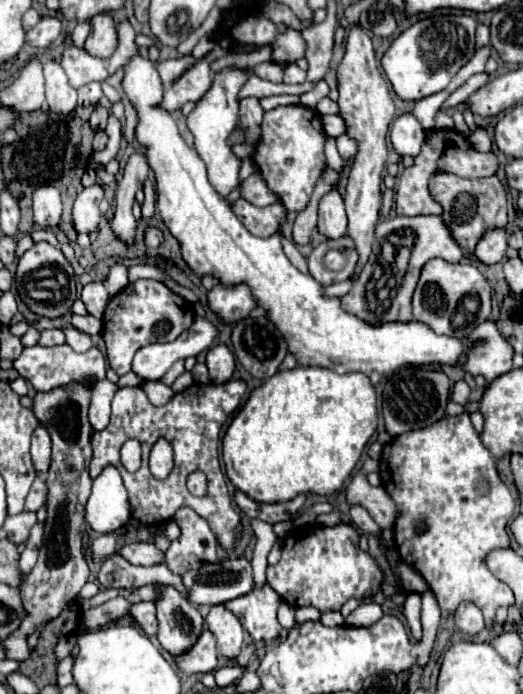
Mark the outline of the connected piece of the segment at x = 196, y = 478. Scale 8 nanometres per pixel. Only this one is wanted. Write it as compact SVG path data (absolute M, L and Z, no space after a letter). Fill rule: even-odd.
M193 472L189 478L187 478L187 488L193 496L203 496L205 494L205 478L201 472Z

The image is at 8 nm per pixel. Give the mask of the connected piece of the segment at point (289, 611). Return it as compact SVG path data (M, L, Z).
M283 602L277 611L277 619L282 627L291 629L295 625L296 608Z

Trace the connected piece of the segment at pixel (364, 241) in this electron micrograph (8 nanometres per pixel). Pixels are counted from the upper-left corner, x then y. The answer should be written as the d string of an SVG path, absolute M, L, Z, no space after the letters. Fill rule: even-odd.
M353 26L349 30L347 52L339 64L337 80L339 80L341 116L349 126L347 134L351 138L359 140L359 152L355 156L351 176L347 182L347 192L345 192L345 210L347 210L347 220L349 220L347 236L355 242L355 248L359 252L359 260L357 260L355 272L351 276L357 276L363 270L363 266L371 254L371 244L375 238L375 224L379 220L379 208L381 208L381 178L383 178L385 160L387 160L385 134L387 134L389 122L395 114L389 84L377 70L371 38L367 36L367 32L363 32L357 26Z

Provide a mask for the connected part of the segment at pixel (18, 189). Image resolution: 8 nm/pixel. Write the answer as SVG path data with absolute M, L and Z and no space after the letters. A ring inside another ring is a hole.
M77 106L67 116L37 110L37 112L27 112L17 120L15 130L17 130L19 138L17 138L17 142L12 143L12 146L6 146L3 149L1 161L7 190L11 192L11 196L15 196L15 200L21 208L19 230L23 234L31 232L31 228L33 228L31 194L35 188L45 186L45 184L59 188L67 210L71 210L75 196L79 194L79 190L83 190L81 176L85 172L85 162L93 154L91 138L95 134L89 128L89 116L91 116L91 108ZM71 122L85 122L85 124L71 124Z

